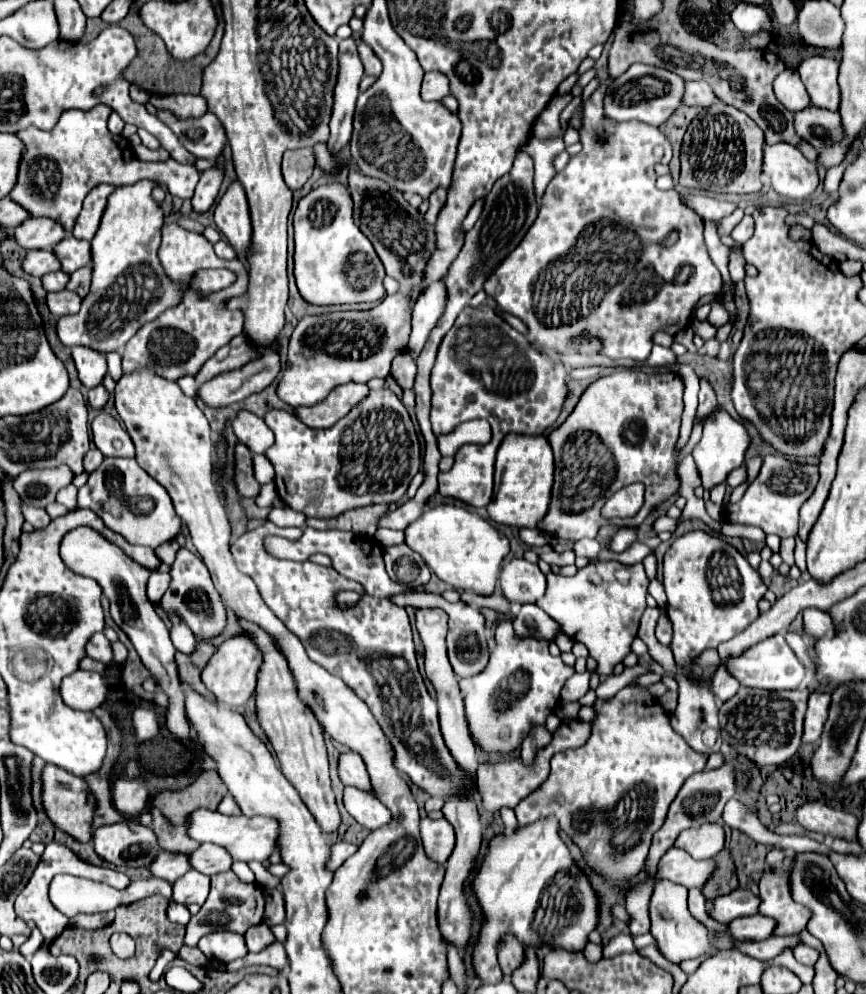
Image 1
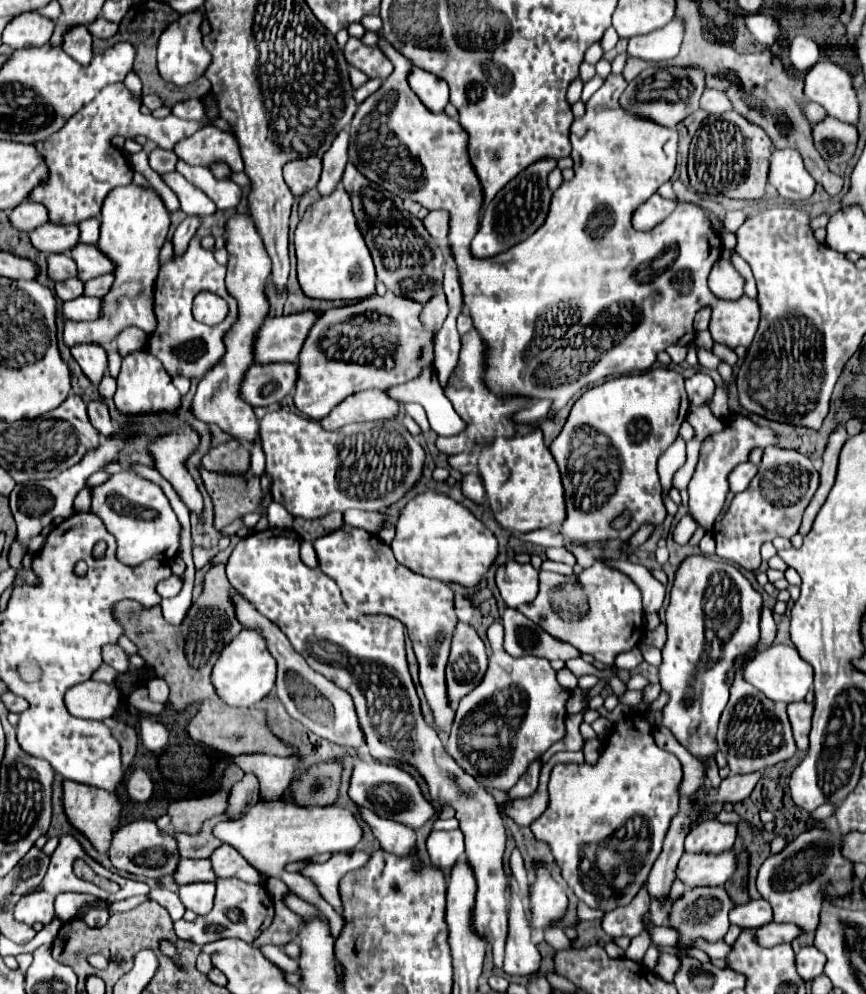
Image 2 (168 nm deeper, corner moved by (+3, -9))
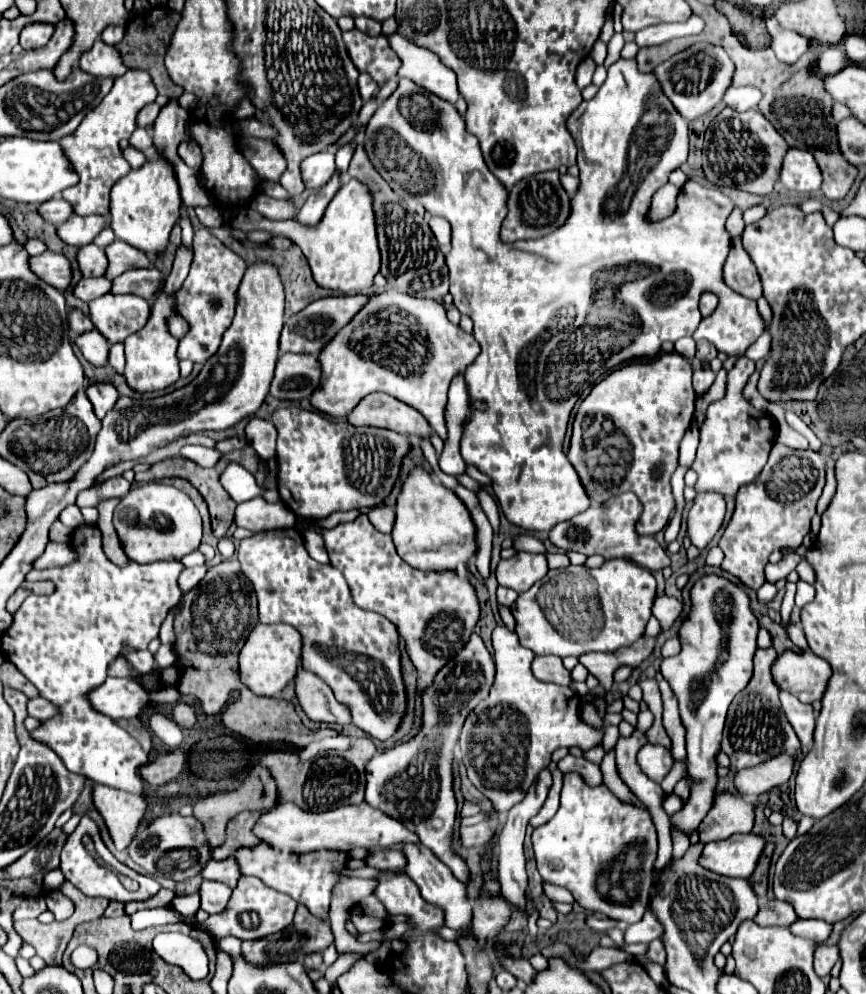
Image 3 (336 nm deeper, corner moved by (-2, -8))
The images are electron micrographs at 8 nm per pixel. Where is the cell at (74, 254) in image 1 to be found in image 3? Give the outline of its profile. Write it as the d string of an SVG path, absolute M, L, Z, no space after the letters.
M114 240L110 246L106 246L104 252L108 256L108 268L104 274L108 280L112 280L114 276L120 276L122 272L126 272L130 268L148 268L152 264L144 252L128 246L120 240Z

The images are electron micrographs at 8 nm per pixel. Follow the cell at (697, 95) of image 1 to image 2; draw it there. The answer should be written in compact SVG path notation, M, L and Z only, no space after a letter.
M709 89L701 97L701 109L709 111L709 113L725 113L731 109L731 103L723 91Z

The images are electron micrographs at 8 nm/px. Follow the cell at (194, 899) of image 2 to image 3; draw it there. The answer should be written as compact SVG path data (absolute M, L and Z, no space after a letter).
M204 880L198 892L200 892L200 908L208 914L222 912L226 908L230 894L232 894L232 890L226 884L210 882L210 880Z

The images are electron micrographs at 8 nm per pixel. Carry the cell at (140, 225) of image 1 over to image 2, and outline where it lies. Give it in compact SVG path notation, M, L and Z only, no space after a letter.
M135 183L127 187L113 189L101 207L101 237L99 249L117 261L115 269L115 285L111 299L111 317L101 317L97 321L67 321L63 339L69 347L79 343L99 343L107 347L119 331L125 327L137 325L147 335L151 335L157 327L157 319L153 313L153 297L159 271L159 251L169 233L169 211L161 197L151 187L139 187Z

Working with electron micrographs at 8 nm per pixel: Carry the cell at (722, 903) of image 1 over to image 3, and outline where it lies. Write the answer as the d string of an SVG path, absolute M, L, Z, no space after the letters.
M766 900L760 906L760 912L756 914L754 920L760 926L790 926L794 920L798 920L798 916L788 902Z

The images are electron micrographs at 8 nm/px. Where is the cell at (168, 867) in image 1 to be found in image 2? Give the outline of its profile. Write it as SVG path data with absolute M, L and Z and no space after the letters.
M181 859L173 879L177 881L177 885L187 885L197 881L217 881L217 875L209 859Z

